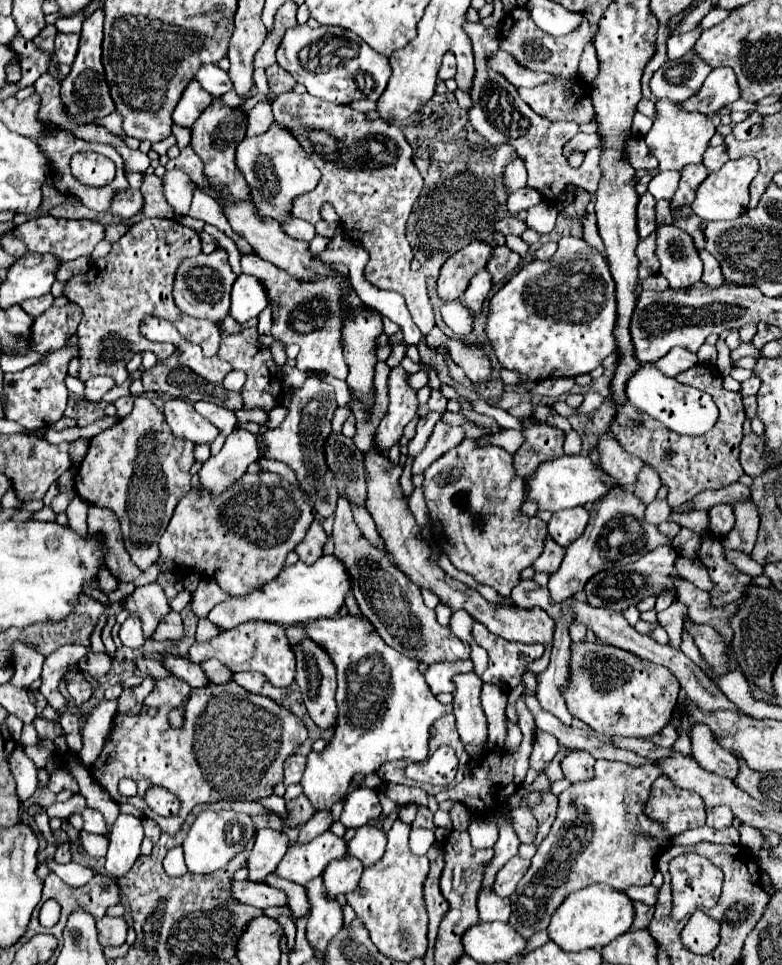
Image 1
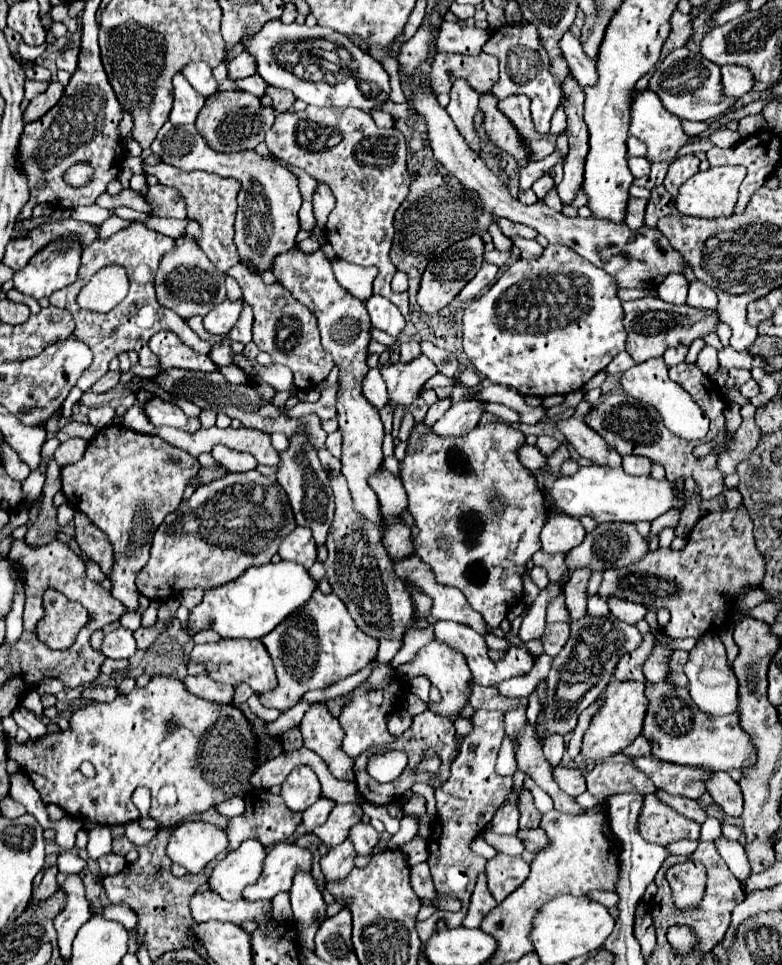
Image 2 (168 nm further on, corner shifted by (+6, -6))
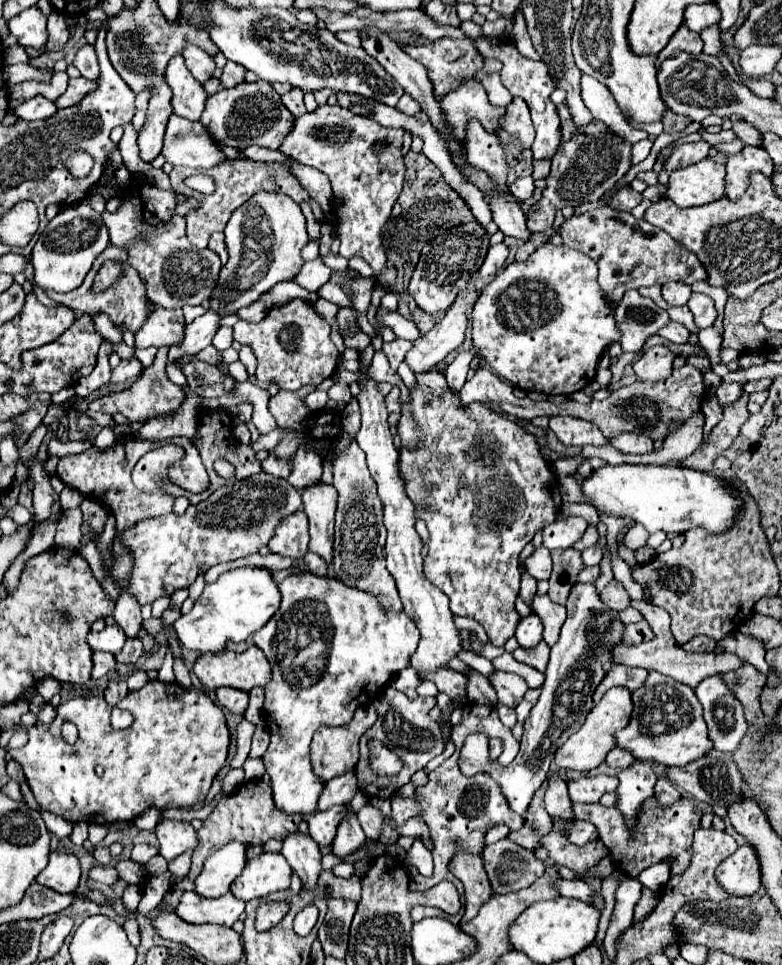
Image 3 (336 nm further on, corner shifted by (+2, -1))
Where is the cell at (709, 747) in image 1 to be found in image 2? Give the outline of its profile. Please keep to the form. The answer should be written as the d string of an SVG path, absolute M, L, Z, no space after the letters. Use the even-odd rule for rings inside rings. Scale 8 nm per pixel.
M712 772L710 780L706 780L706 792L712 796L716 804L730 816L742 814L742 792L736 780L728 772Z

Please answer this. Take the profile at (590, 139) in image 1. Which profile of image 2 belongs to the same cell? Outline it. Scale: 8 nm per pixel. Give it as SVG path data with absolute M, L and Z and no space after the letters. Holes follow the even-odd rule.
M560 150L552 152L550 156L542 158L542 160L536 160L536 162L530 162L526 168L520 170L520 188L530 188L542 174L548 174L556 164L564 164L566 160L566 154L562 154Z

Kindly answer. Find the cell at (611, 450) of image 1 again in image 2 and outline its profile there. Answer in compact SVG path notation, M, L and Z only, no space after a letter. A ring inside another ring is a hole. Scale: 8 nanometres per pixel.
M586 400L580 402L580 406L576 406L576 412L566 418L560 420L558 426L564 432L564 436L568 438L568 442L578 450L580 456L584 456L586 460L598 464L598 466L610 466L610 468L620 468L622 458L620 454L610 448L600 434L596 434L586 422L584 422L584 414L590 412L590 404Z

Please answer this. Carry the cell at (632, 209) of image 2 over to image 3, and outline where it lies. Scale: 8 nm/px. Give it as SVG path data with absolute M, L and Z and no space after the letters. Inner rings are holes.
M626 187L626 189L620 189L612 199L610 199L610 207L618 209L618 211L632 211L638 203L642 201L642 195L636 193L634 189Z

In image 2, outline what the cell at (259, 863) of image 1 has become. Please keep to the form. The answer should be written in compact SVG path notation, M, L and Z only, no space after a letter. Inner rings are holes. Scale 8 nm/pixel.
M246 840L238 850L228 852L210 874L210 890L216 890L224 900L242 898L242 890L254 884L262 874L262 858L266 858L266 848L258 840Z

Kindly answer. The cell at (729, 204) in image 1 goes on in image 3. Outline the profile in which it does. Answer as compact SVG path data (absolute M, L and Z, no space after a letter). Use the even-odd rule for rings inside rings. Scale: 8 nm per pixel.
M710 157L694 165L678 167L670 173L666 197L678 207L706 205L724 195L726 167Z

